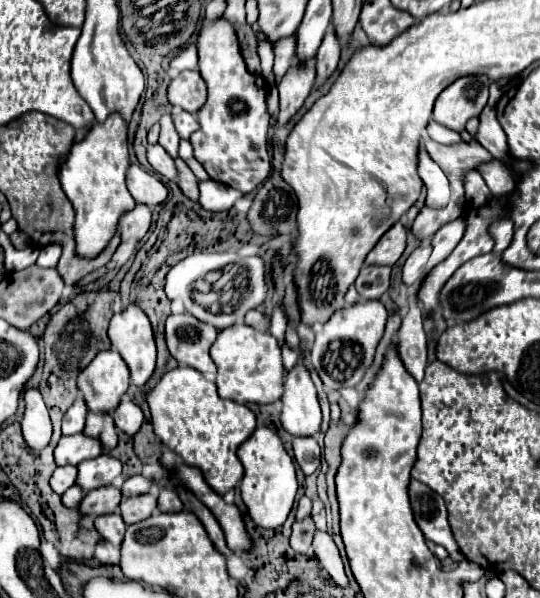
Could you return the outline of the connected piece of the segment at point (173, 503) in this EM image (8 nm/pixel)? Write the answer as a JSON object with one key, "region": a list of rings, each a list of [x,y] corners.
{"region":[[[161,486],[159,488],[159,496],[157,496],[157,508],[161,512],[181,512],[183,504],[179,500],[177,490],[173,490],[169,486]]]}

